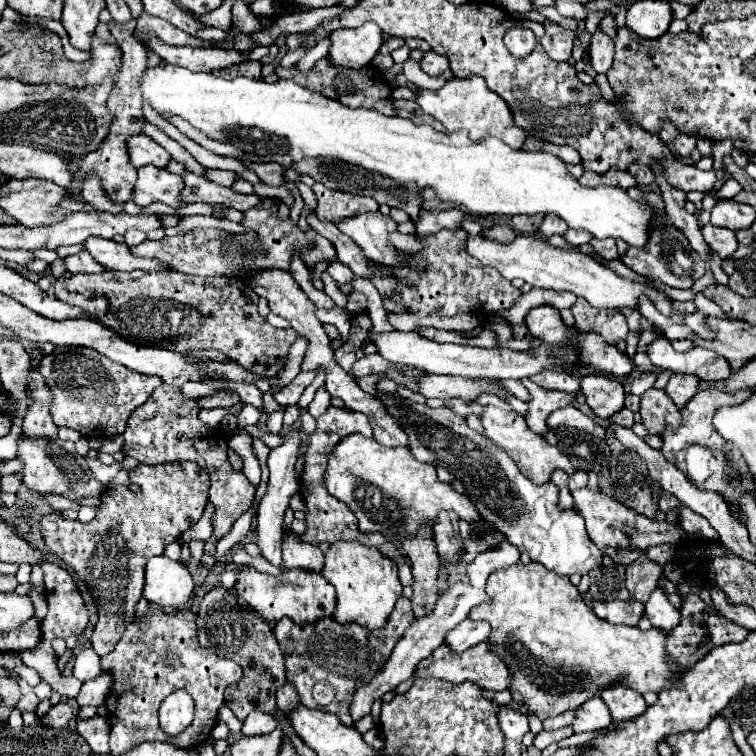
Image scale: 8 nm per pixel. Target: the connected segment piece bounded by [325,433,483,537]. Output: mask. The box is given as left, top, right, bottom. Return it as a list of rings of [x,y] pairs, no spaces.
[[[359,433],[345,437],[331,453],[327,473],[325,473],[325,485],[333,497],[347,503],[347,507],[355,513],[355,517],[359,521],[359,529],[365,533],[377,531],[385,537],[397,537],[397,533],[401,533],[405,537],[415,537],[417,531],[421,529],[421,525],[433,527],[439,511],[443,511],[443,509],[455,511],[463,521],[469,521],[471,525],[477,521],[483,521],[479,517],[475,505],[465,495],[457,493],[449,483],[441,483],[437,479],[437,471],[433,465],[417,461],[415,455],[407,447],[385,447],[385,445],[377,443],[373,437],[367,439]]]

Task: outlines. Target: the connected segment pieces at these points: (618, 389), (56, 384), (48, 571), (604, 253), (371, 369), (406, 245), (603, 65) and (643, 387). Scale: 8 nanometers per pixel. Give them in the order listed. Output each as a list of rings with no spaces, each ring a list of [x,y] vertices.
[[[587,375],[581,379],[581,393],[595,415],[601,419],[611,417],[623,409],[626,398],[621,379],[605,375]]]
[[[83,347],[81,355],[55,349],[51,355],[45,355],[39,361],[39,371],[53,393],[51,417],[57,427],[71,427],[87,439],[109,439],[125,431],[129,415],[143,405],[155,387],[163,381],[159,377],[141,375],[117,365],[107,357],[101,357],[97,351]]]
[[[55,563],[41,565],[45,573],[45,597],[49,613],[43,621],[43,637],[69,637],[81,635],[89,623],[89,611],[79,595],[71,573]]]
[[[591,239],[589,243],[591,243],[591,247],[593,247],[603,259],[607,259],[607,261],[611,261],[611,259],[619,259],[617,245],[615,245],[613,239]]]
[[[365,355],[363,359],[355,361],[353,375],[363,377],[363,375],[373,375],[373,373],[383,373],[389,367],[393,367],[393,363],[385,361],[381,355]]]
[[[397,231],[397,233],[393,233],[391,237],[393,237],[393,239],[391,239],[391,243],[393,243],[393,245],[397,245],[397,249],[401,249],[401,251],[419,253],[419,251],[423,249],[421,241],[419,241],[415,235],[401,235],[401,233]]]
[[[597,27],[591,35],[591,63],[597,73],[607,73],[613,65],[613,41]]]
[[[641,373],[641,375],[635,377],[635,381],[631,383],[631,393],[633,393],[633,395],[645,393],[647,389],[651,389],[651,387],[655,385],[655,379],[657,379],[657,373]]]

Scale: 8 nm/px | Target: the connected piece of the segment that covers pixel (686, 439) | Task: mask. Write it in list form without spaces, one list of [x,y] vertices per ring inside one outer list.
[[[703,389],[699,391],[687,405],[685,409],[681,409],[681,415],[683,415],[683,425],[673,431],[673,429],[667,429],[667,433],[663,435],[663,447],[661,447],[661,453],[673,463],[675,461],[675,453],[685,449],[685,445],[705,445],[709,449],[723,449],[723,451],[729,451],[729,443],[715,431],[711,419],[715,415],[715,411],[723,405],[737,405],[737,403],[743,403],[745,399],[749,399],[753,393],[753,389],[739,389],[737,393],[721,393],[719,389]]]

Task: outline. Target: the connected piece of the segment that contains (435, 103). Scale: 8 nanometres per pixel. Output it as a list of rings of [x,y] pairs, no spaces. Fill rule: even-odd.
[[[481,77],[451,79],[445,87],[437,89],[437,91],[421,89],[421,91],[417,91],[417,103],[425,113],[439,119],[447,127],[449,133],[465,129],[465,131],[469,131],[471,139],[481,139],[481,137],[493,135],[493,137],[499,137],[501,141],[509,143],[509,147],[513,147],[513,149],[521,149],[527,139],[525,129],[521,129],[513,123],[513,115],[511,115],[511,109],[507,107],[507,103],[497,93],[487,89],[487,85]]]

